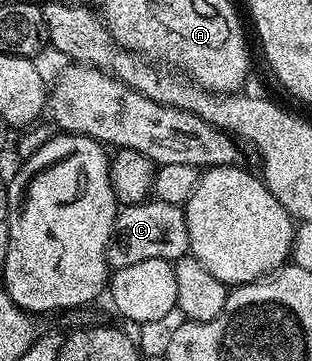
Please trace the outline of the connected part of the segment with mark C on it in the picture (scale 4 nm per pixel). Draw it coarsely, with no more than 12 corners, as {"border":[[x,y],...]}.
{"border":[[121,206],[105,249],[113,270],[189,254],[185,211]]}

